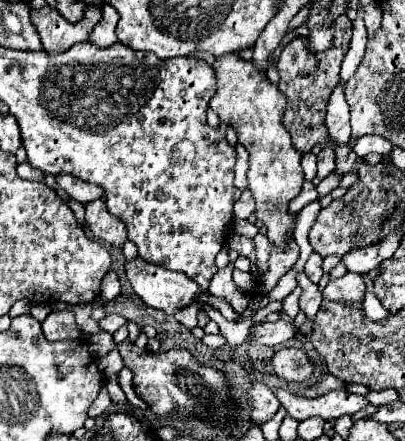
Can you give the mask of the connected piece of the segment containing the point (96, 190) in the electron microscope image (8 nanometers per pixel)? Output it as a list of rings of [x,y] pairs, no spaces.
[[[58,174],[56,176],[60,188],[72,198],[72,200],[78,200],[82,204],[88,204],[92,200],[98,200],[104,196],[104,190],[100,186],[92,186],[80,178],[74,178],[70,174]]]

